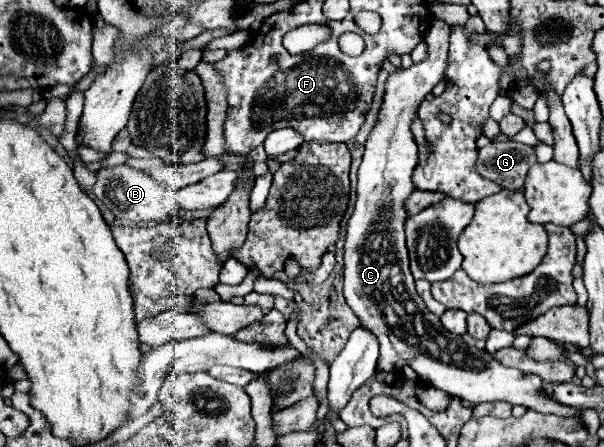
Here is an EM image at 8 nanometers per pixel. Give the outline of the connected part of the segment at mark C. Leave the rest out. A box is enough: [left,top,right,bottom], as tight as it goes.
[343,19,585,426]

